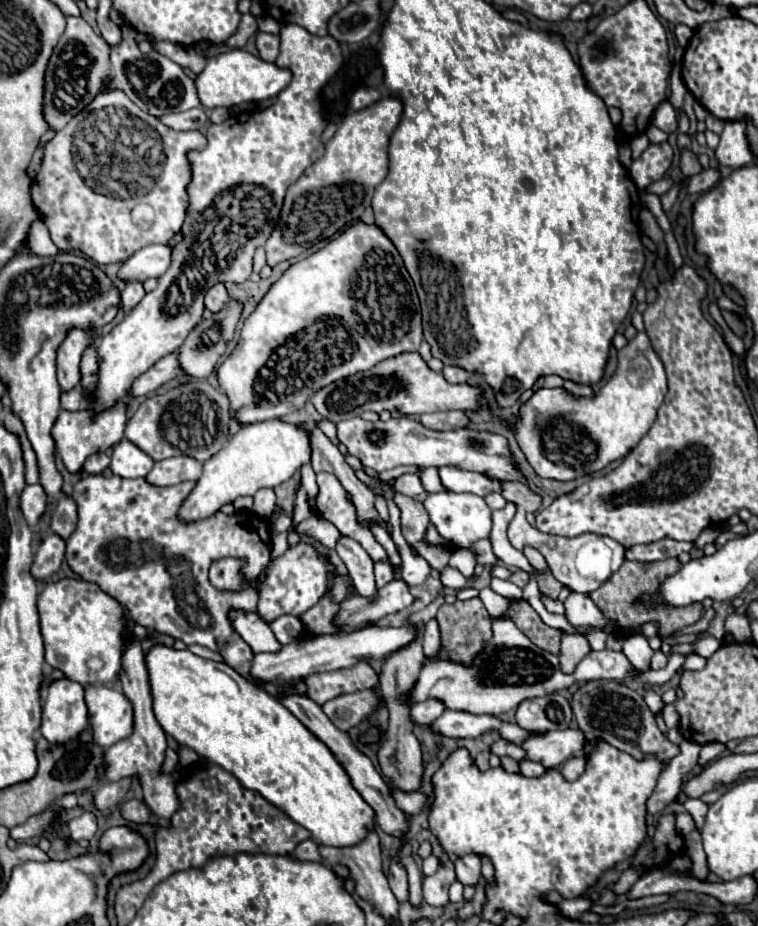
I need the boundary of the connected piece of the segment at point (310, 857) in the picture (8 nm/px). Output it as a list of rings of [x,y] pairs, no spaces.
[[[311,839],[301,841],[301,843],[295,847],[293,857],[295,857],[295,859],[301,859],[301,861],[323,861],[323,859],[319,859],[319,847],[317,847]]]

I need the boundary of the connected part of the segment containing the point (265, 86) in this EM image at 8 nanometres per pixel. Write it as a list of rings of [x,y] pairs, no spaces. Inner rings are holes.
[[[227,49],[213,59],[207,61],[205,71],[195,77],[195,85],[199,89],[199,99],[203,107],[233,107],[245,101],[259,103],[279,95],[291,81],[291,71],[285,67],[277,67],[275,63],[263,61],[243,49]]]

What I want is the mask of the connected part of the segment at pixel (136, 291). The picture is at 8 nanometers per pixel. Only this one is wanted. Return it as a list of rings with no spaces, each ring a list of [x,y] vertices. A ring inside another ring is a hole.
[[[129,281],[121,293],[123,299],[123,311],[129,311],[131,307],[135,307],[135,303],[139,303],[139,299],[145,295],[143,283],[141,281]]]

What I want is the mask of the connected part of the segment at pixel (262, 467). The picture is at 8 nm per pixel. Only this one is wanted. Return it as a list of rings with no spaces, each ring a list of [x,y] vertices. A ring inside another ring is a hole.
[[[271,419],[263,423],[251,423],[241,427],[229,443],[203,463],[203,475],[197,487],[191,491],[179,511],[179,519],[195,521],[211,517],[225,503],[233,503],[241,495],[255,495],[261,487],[277,487],[291,479],[305,463],[311,461],[311,439],[309,429],[287,423],[283,419]]]

